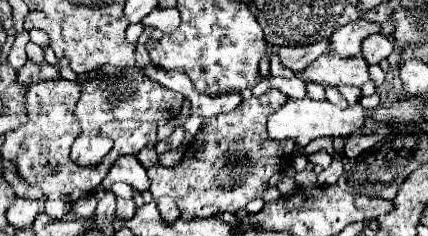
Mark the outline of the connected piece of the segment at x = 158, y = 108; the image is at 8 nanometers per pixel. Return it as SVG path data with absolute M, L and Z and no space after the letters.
M100 66L96 68L96 76L92 80L84 80L80 76L80 100L74 108L74 116L80 122L80 138L77 138L71 149L71 158L80 166L96 166L113 148L112 139L100 132L100 126L110 120L142 120L142 122L158 122L168 120L180 114L180 106L184 98L176 94L170 88L164 88L162 84L156 84L150 80L144 70L138 66L132 68L112 68L112 66Z

